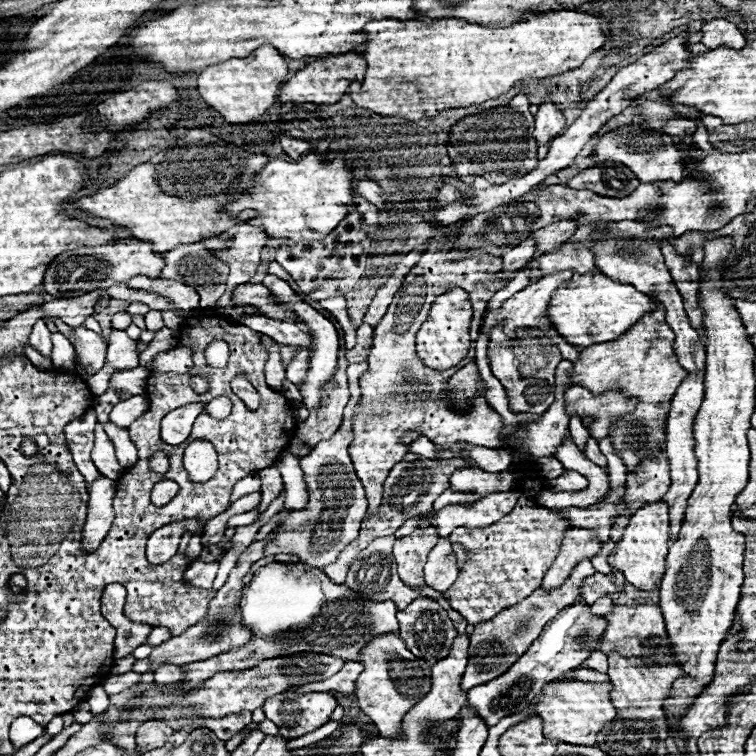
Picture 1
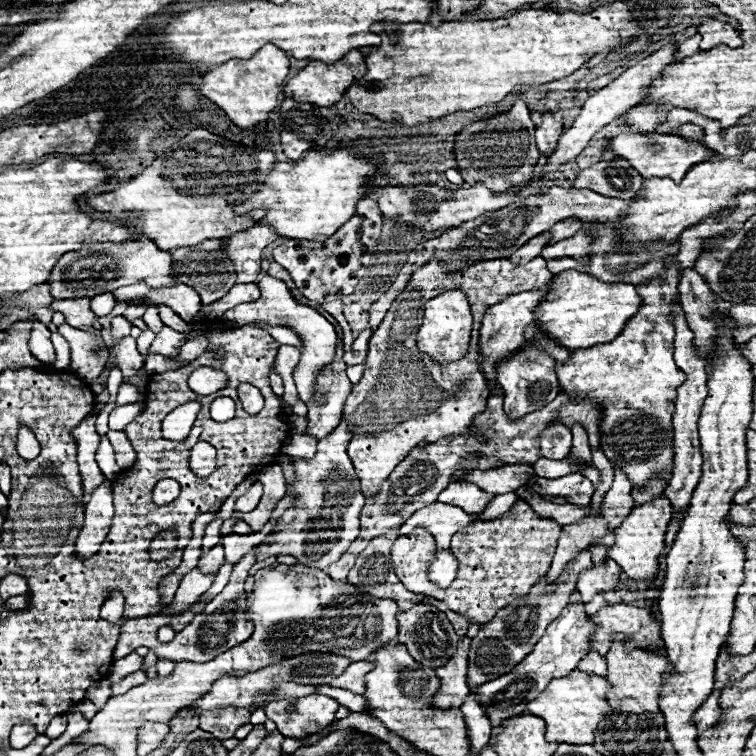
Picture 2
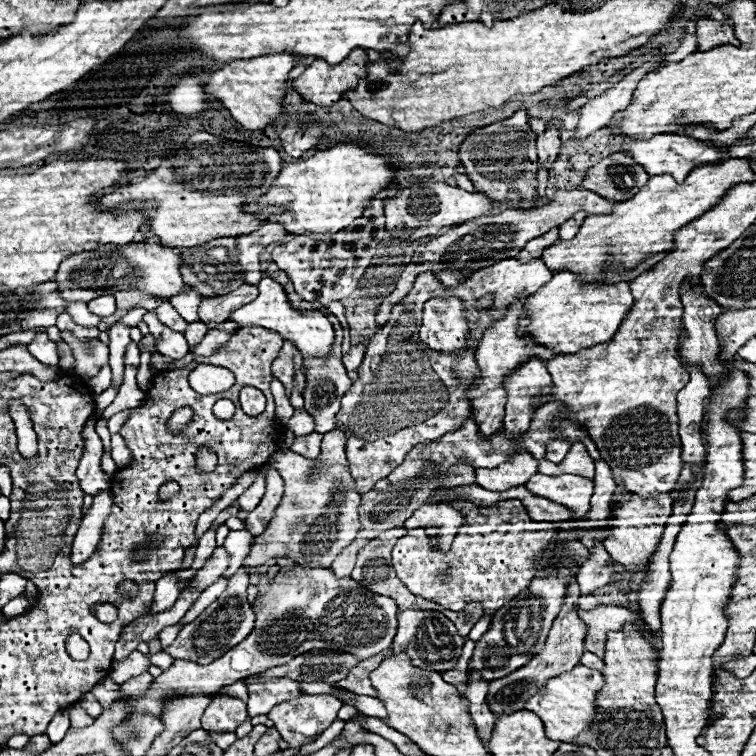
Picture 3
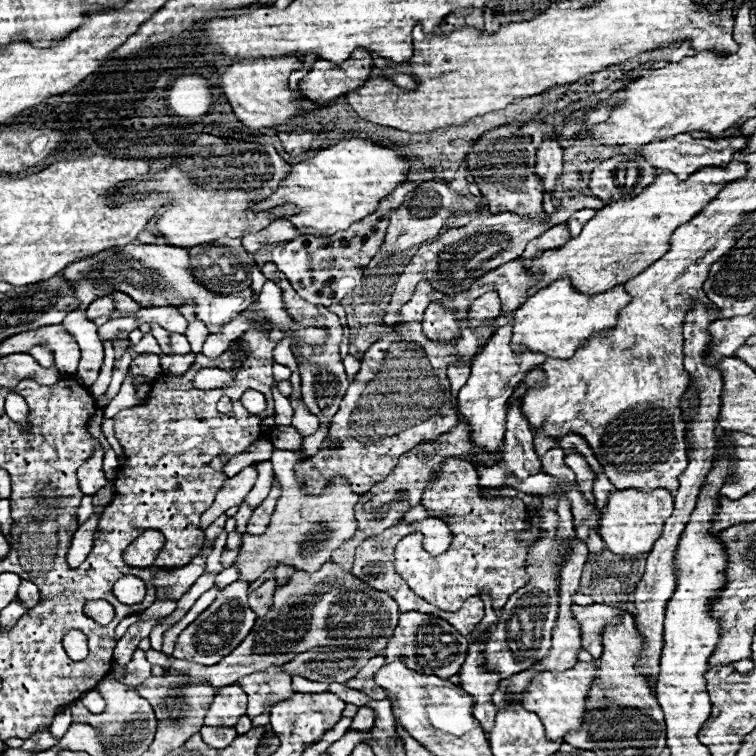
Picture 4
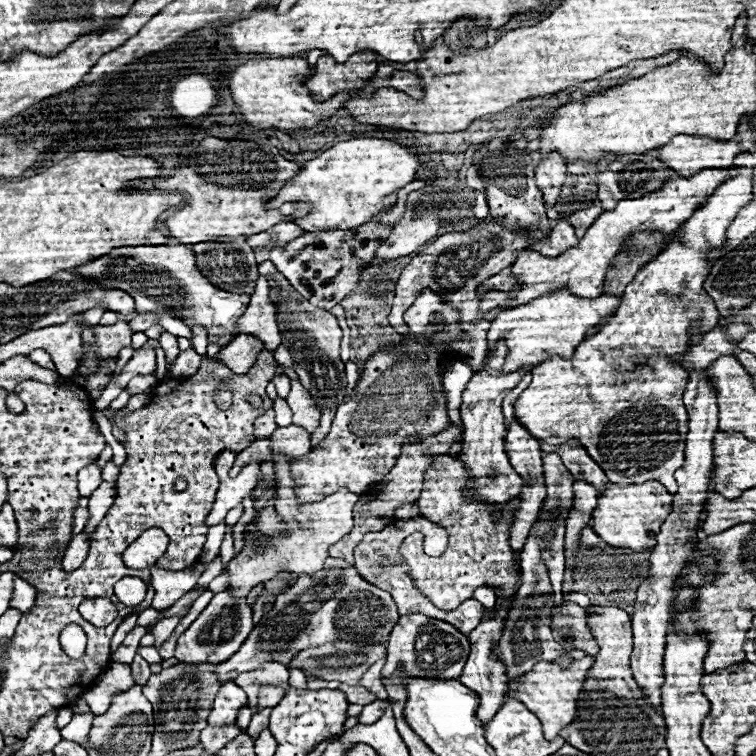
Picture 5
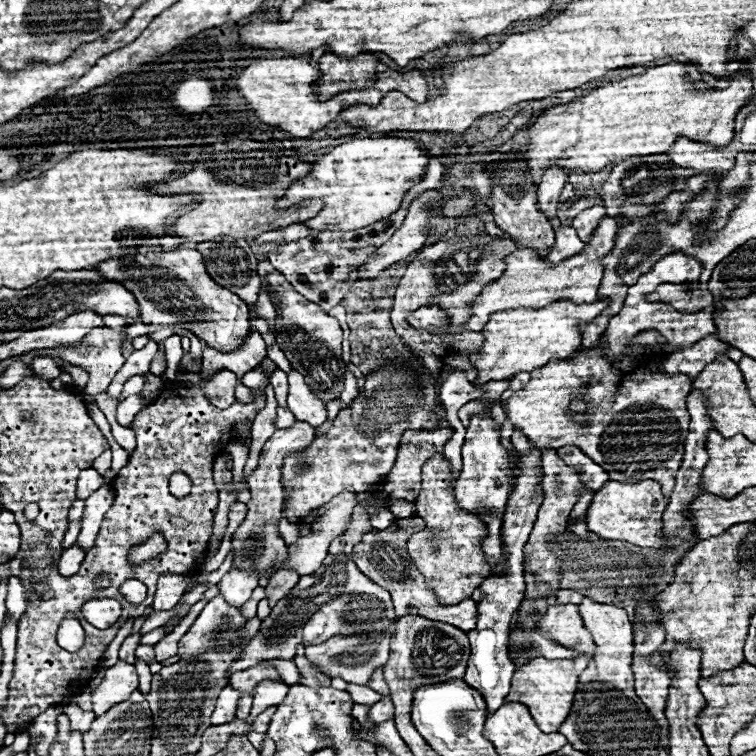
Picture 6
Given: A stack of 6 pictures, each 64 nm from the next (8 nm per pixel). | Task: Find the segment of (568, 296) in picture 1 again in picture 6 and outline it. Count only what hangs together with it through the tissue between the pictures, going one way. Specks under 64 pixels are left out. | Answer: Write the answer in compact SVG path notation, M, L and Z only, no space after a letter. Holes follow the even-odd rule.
M608 298L582 304L576 304L572 300L556 300L538 310L510 308L494 312L488 324L484 326L486 342L482 350L480 354L472 356L472 362L478 368L478 382L482 384L488 380L510 378L512 374L518 372L532 372L550 360L572 356L582 342L580 324L592 322L596 316L604 312L608 304L610 304Z

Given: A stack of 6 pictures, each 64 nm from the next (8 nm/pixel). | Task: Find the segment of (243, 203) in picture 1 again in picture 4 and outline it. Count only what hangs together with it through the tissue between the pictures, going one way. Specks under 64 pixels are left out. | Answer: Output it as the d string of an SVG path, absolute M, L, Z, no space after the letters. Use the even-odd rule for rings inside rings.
M340 140L338 144L320 150L314 158L292 164L292 170L280 180L276 192L252 210L262 212L280 204L296 204L300 214L286 216L284 220L292 222L300 234L330 236L348 228L352 222L362 220L368 212L374 212L376 204L406 180L410 166L412 162L394 154L394 150L378 146L370 140Z

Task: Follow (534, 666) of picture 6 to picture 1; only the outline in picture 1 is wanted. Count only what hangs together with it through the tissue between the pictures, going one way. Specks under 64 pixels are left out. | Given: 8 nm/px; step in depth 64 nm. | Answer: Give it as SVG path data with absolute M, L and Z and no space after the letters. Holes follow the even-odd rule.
M550 682L540 698L532 704L536 714L544 720L544 738L576 746L596 746L596 736L606 722L614 720L616 708L610 700L610 684L584 684L584 682Z

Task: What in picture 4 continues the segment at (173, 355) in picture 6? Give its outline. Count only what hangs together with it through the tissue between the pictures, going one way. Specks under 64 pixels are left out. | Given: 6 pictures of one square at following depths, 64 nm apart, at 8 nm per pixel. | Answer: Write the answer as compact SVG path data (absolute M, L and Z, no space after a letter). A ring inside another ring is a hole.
M152 322L150 326L152 326L152 336L154 336L154 338L158 340L158 344L162 346L162 352L164 352L164 354L170 354L170 352L168 352L168 332L166 332L162 326L158 326L156 322Z

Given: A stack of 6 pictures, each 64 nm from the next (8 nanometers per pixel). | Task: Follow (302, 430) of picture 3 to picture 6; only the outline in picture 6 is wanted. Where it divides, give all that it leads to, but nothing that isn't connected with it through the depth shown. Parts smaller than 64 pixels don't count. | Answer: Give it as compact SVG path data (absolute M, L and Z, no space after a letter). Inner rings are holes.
M298 372L288 374L288 408L294 412L296 422L308 422L310 426L320 426L326 418L324 402L312 396L312 390L304 384L304 378Z

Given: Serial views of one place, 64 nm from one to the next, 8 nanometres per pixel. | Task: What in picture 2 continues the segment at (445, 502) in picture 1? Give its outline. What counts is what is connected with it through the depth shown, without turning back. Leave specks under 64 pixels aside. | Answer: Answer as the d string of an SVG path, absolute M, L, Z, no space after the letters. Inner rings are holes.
M452 482L448 484L448 488L438 496L438 502L446 502L462 508L468 514L477 514L480 510L480 506L488 504L488 496L486 492L480 494L480 488L472 486L472 484L458 484L458 482Z

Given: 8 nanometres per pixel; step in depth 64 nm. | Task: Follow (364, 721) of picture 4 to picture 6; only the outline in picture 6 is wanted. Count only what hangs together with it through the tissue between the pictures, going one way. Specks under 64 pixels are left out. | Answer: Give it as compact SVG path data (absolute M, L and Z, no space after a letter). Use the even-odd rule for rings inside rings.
M382 698L380 702L372 704L370 710L368 710L368 720L370 722L380 722L380 720L388 720L394 716L394 706L392 706L392 700L390 698Z

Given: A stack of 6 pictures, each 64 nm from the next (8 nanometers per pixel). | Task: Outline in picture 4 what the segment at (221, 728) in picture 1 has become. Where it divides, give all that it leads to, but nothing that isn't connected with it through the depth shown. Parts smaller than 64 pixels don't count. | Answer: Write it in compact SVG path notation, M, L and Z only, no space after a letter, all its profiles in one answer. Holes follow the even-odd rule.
M232 684L218 690L204 716L204 726L236 726L242 716L246 716L246 694L238 684Z

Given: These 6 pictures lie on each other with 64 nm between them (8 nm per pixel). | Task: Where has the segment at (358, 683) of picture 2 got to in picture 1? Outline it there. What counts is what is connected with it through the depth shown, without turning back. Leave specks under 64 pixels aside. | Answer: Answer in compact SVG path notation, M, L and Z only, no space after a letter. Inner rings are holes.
M346 662L342 666L342 670L338 674L334 674L332 678L328 680L322 680L322 682L312 682L308 686L294 686L290 690L296 690L296 692L344 692L344 694L350 694L352 688L354 688L354 682L356 682L356 676L358 672L362 672L362 666L358 662Z

